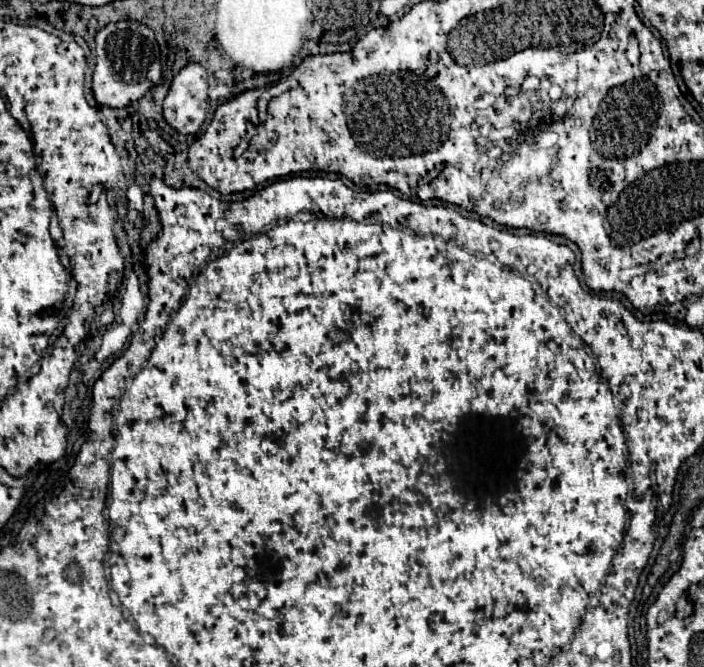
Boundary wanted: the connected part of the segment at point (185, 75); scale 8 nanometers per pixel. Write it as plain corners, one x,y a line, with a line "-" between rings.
201,64
181,68
163,102
165,120
181,134
197,134
207,118
207,70

